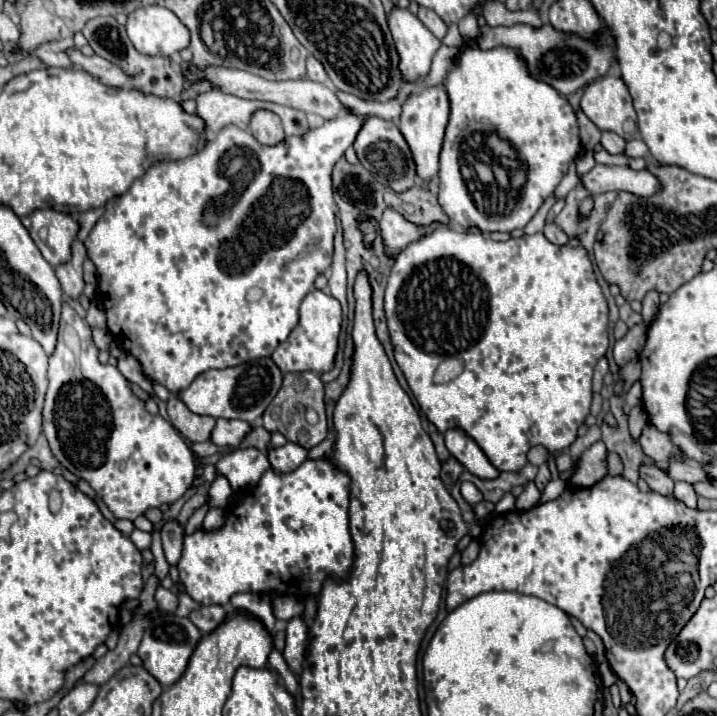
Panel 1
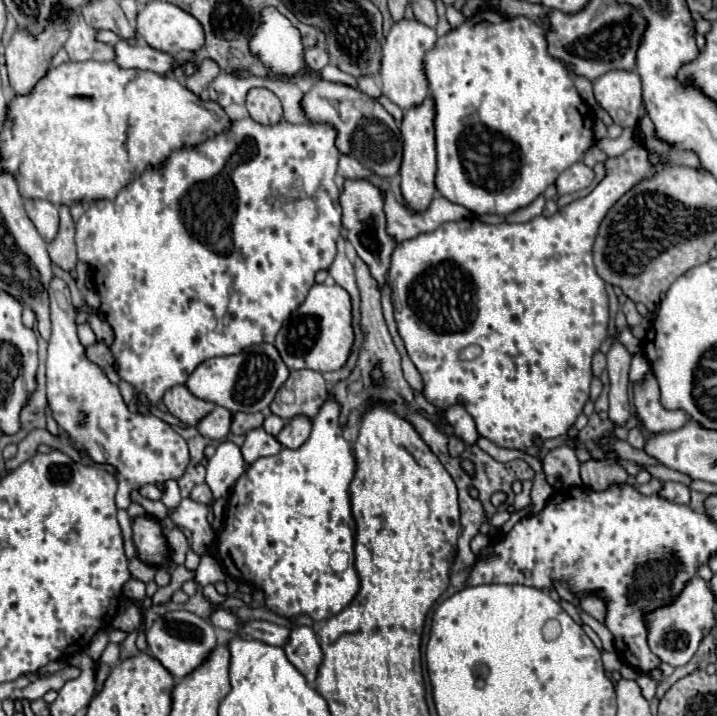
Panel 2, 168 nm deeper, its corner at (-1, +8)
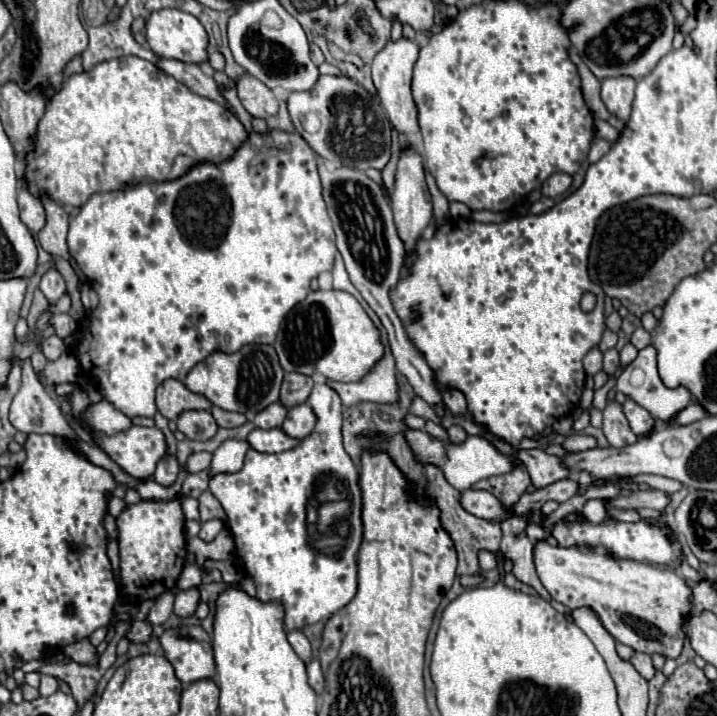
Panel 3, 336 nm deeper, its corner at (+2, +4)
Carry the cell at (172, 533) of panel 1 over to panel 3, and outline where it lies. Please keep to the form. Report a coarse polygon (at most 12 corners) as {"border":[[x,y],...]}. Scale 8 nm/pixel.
{"border":[[166,454],[156,464],[154,478],[162,486],[174,484],[180,472],[176,456]]}

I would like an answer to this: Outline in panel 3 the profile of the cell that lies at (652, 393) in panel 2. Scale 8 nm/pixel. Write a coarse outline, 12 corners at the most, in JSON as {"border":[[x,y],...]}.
{"border":[[646,346],[618,376],[616,390],[668,424],[692,400],[658,376]]}

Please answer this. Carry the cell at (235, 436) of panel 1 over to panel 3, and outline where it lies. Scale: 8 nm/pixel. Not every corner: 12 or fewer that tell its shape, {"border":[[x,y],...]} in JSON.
{"border":[[186,410],[176,428],[190,440],[208,440],[218,424],[206,410]]}

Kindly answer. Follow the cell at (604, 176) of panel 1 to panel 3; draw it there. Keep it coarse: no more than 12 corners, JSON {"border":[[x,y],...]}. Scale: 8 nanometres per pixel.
{"border":[[552,174],[542,184],[542,194],[556,198],[564,194],[572,176]]}

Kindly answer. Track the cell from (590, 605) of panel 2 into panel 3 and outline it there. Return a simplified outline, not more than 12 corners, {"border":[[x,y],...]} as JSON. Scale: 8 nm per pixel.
{"border":[[538,540],[534,566],[566,608],[592,606],[622,644],[678,658],[684,578],[604,548]]}

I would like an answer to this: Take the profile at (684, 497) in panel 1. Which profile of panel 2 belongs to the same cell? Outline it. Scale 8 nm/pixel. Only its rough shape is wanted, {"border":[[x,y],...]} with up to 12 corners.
{"border":[[663,482],[659,494],[671,502],[689,504],[689,486]]}

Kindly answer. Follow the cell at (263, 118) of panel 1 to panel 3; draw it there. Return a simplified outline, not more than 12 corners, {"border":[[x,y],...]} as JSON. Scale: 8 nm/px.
{"border":[[250,74],[236,78],[242,106],[258,118],[272,118],[278,100]]}

